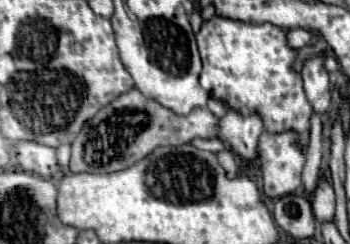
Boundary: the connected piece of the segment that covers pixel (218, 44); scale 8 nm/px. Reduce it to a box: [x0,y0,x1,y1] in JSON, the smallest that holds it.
[197,16,313,152]

